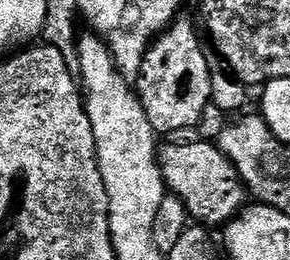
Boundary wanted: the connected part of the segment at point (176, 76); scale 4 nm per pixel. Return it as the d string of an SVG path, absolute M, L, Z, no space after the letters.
M184 19L174 21L149 46L141 61L141 71L135 77L135 92L154 134L177 133L199 124L213 100L213 79L192 25Z

